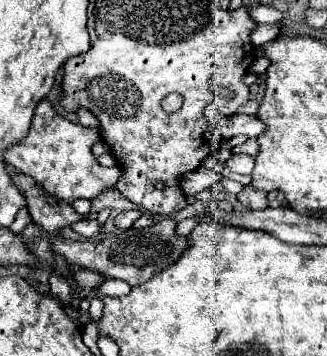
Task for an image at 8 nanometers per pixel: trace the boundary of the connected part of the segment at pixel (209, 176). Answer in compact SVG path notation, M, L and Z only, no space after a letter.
M199 167L197 170L186 174L180 184L186 196L193 196L197 192L209 189L221 178L221 174Z

